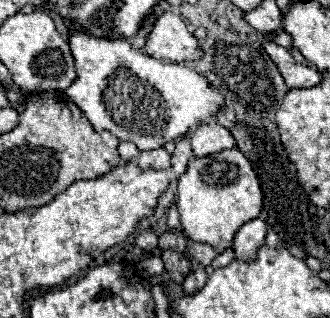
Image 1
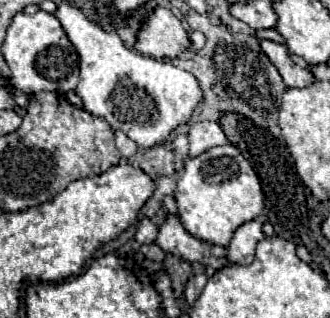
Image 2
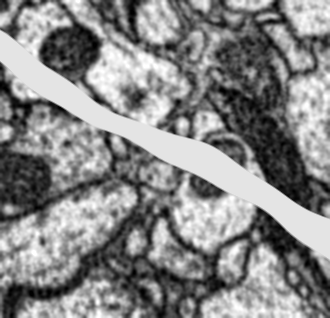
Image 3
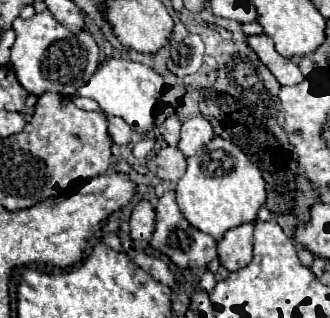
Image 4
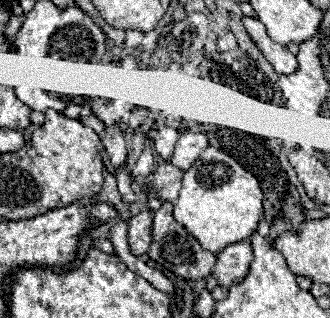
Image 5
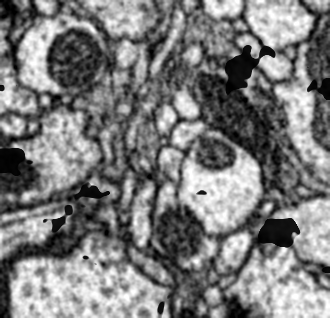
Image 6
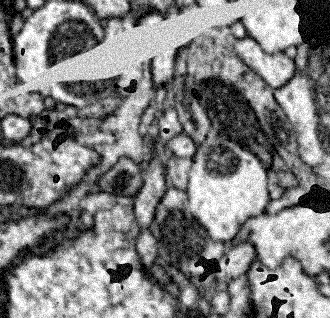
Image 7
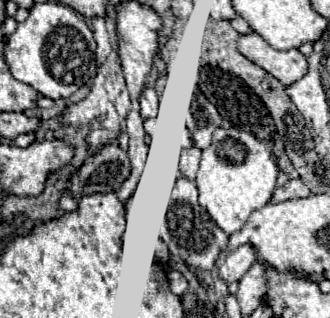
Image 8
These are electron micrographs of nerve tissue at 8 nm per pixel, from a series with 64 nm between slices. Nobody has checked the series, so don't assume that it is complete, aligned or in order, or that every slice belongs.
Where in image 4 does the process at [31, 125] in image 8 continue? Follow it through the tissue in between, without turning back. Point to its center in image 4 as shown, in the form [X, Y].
[4, 124]

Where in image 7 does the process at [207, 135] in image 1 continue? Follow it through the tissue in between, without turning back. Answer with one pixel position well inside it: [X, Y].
[184, 146]

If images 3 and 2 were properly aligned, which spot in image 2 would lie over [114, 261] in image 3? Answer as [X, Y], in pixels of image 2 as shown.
[122, 245]

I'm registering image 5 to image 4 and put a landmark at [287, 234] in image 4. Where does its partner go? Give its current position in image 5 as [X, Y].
[284, 253]

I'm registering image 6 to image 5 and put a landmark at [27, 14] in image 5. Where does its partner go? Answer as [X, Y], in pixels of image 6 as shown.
[25, 26]

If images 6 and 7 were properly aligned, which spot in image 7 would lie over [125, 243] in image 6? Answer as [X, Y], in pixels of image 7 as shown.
[130, 252]

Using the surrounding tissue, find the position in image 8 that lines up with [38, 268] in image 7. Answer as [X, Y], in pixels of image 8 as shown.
[27, 258]

